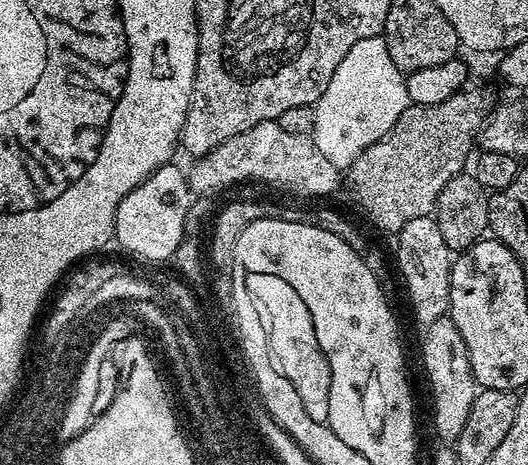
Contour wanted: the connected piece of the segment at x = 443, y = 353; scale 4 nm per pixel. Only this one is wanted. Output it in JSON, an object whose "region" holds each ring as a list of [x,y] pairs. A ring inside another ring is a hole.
{"region":[[[450,315],[426,325],[424,332],[427,332],[423,336],[423,372],[427,375],[425,384],[435,392],[436,398],[433,432],[447,442],[454,442],[469,418],[469,410],[473,407],[477,391],[473,370],[469,366],[469,350],[465,350],[465,338],[461,338],[461,330],[457,330]]]}

